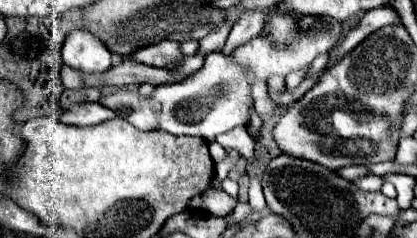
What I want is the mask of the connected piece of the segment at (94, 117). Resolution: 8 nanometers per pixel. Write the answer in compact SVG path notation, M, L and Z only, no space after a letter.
M73 103L69 109L65 109L61 113L59 121L65 123L65 125L85 127L85 125L103 123L111 117L115 117L115 111L111 111L107 107L101 107L99 103Z

